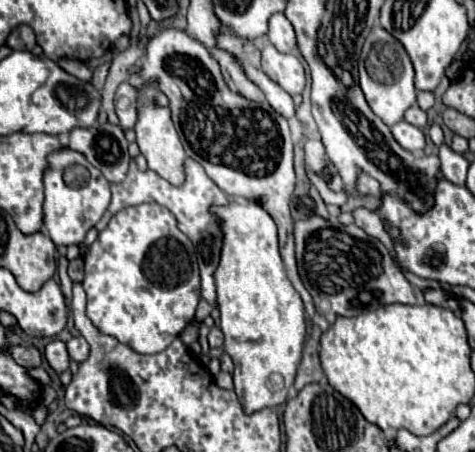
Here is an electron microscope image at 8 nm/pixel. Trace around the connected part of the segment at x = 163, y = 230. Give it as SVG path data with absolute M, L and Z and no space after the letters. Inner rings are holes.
M141 203L125 207L111 217L109 225L99 233L95 243L85 253L87 317L93 325L129 345L137 353L159 353L193 321L199 303L199 269L195 247L185 233L179 231L175 217L159 203Z

